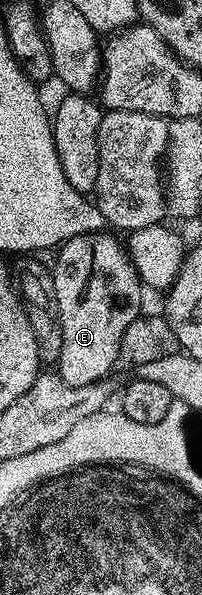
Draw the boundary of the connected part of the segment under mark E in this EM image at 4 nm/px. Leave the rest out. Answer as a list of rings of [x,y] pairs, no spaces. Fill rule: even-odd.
[[[100,230],[89,234],[77,234],[59,245],[54,253],[53,286],[56,288],[59,326],[61,328],[61,352],[57,361],[57,374],[69,386],[84,388],[112,375],[115,363],[120,363],[119,347],[129,324],[141,315],[145,287],[130,260],[124,241],[110,231]]]

